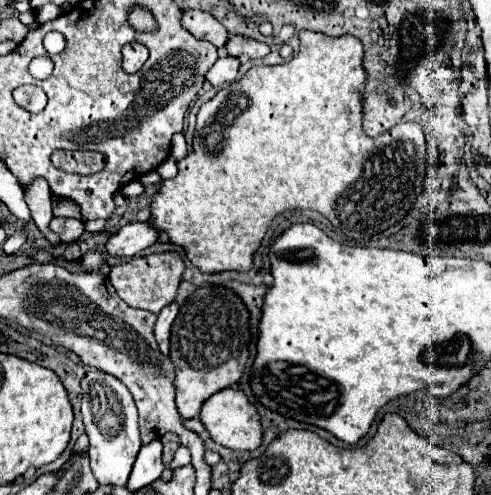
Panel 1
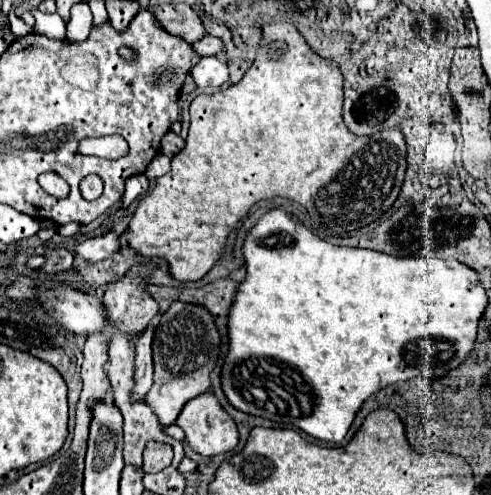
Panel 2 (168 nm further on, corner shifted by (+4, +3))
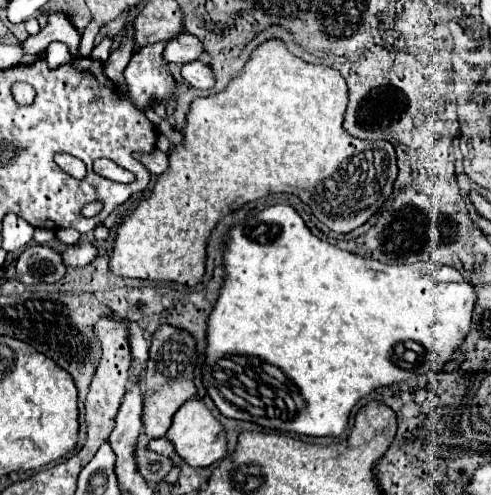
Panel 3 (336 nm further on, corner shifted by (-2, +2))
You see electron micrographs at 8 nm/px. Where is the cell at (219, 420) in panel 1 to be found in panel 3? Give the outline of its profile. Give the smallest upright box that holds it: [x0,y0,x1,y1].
[165,398,227,468]

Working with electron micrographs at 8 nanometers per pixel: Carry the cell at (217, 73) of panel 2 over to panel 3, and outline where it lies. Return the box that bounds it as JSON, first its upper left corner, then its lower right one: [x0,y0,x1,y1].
[181,60,215,90]

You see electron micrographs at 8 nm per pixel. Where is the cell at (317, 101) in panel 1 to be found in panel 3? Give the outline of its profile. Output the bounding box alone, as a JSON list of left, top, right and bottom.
[109,40,397,286]

